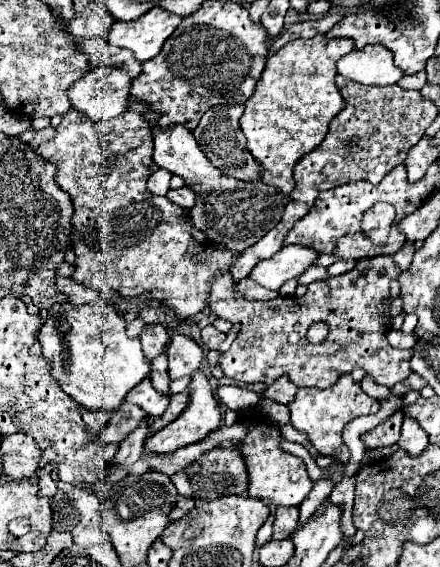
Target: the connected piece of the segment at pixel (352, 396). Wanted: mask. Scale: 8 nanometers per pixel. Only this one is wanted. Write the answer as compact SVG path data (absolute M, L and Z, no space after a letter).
M340 375L340 381L336 381L328 389L318 389L318 387L300 387L294 401L288 403L290 409L290 423L294 429L302 431L308 435L308 441L320 451L322 455L334 455L340 451L342 445L342 429L348 421L352 421L358 415L370 415L376 413L378 409L376 399L366 395L356 381L352 381L350 375Z

